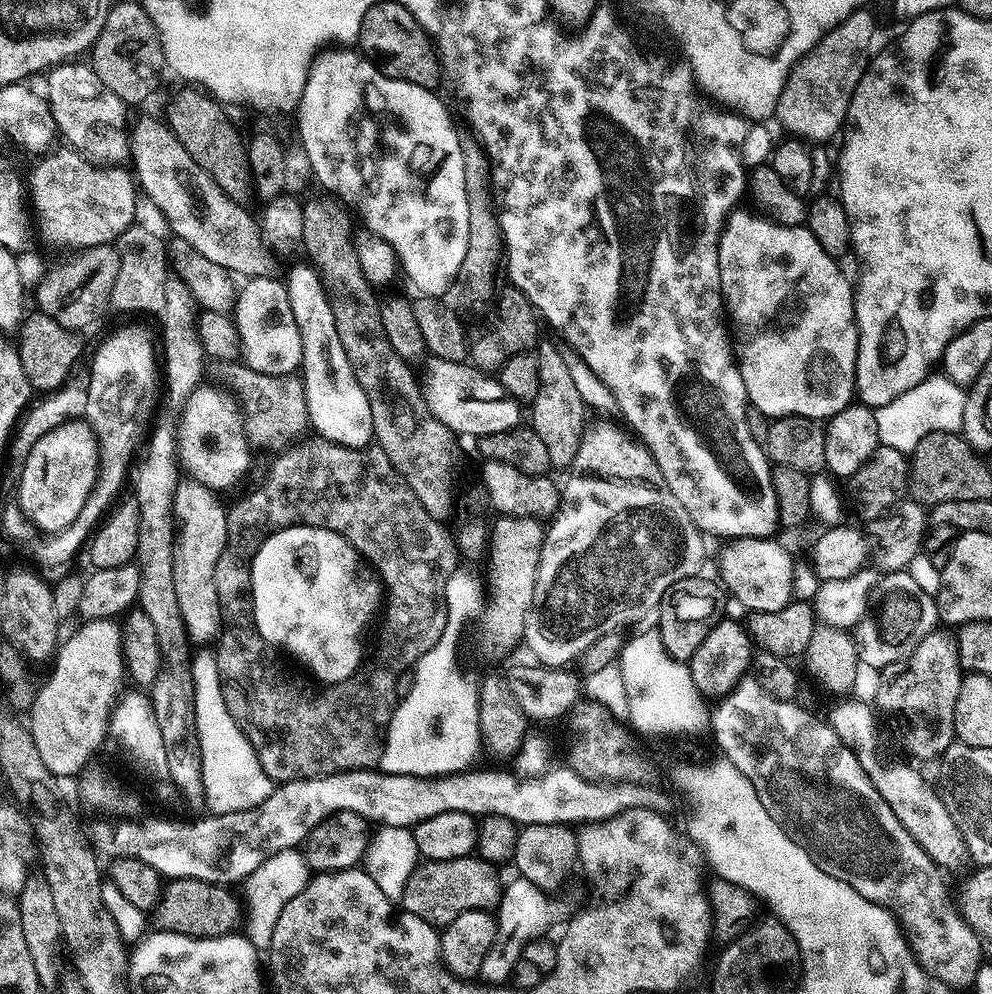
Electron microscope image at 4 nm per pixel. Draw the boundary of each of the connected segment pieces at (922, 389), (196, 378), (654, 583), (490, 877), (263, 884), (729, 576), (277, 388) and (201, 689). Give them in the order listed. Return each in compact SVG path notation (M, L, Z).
M942 372L931 373L926 379L914 386L913 390L899 395L894 402L875 409L875 422L881 445L898 449L908 454L918 442L932 432L959 433L962 422L967 391Z
M169 279L166 286L166 304L158 315L158 321L164 327L164 344L162 340L162 380L168 383L168 393L163 393L162 400L168 404L182 406L188 401L188 395L201 387L200 378L204 374L206 357L200 341L198 323L198 305L192 292L183 279Z
M596 424L585 431L582 442L578 446L578 454L574 458L570 471L567 473L568 481L562 484L562 499L555 516L551 517L544 534L544 545L538 566L538 578L534 586L532 610L526 625L526 648L541 665L568 666L583 654L592 642L596 642L603 635L619 633L620 628L628 628L648 615L655 613L664 596L682 578L690 578L701 571L704 564L704 540L696 523L686 514L686 506L674 498L672 491L666 486L662 478L662 470L658 470L658 462L654 462L643 443L627 427L616 424Z
M476 854L449 860L424 860L417 863L410 878L406 878L406 890L402 890L402 898L399 903L402 905L403 911L414 914L433 926L443 926L454 922L454 918L458 918L458 914L466 914L475 908L492 910L499 905L502 879L500 880L500 876L496 872L499 872L497 865L491 864L489 860L480 859Z
M288 848L272 855L261 866L246 877L244 887L244 934L248 937L257 951L264 952L272 944L274 926L282 909L296 894L300 894L310 879L310 869L299 849Z
M738 536L725 544L720 552L719 579L731 599L733 596L749 613L782 610L793 603L794 558L776 538Z
M228 362L223 367L224 380L232 387L231 395L238 401L244 421L244 434L253 449L276 444L279 440L292 442L303 437L307 433L304 431L309 431L308 403L304 393L304 382L299 375L262 374L243 362Z
M211 653L193 655L192 677L196 733L200 743L200 761L204 779L202 796L203 799L208 799L207 811L212 814L230 814L258 806L272 793L274 782L266 774L266 770L262 770L262 762L258 762L256 747L248 741L247 731L240 721L233 718L228 703L224 701L226 689L220 679L215 655Z

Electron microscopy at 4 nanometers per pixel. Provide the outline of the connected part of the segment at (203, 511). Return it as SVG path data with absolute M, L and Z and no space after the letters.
M191 478L181 479L174 494L174 514L178 531L176 533L176 545L174 546L174 594L178 594L178 610L182 610L182 622L188 631L189 641L193 645L211 645L219 637L222 631L220 624L220 589L214 582L214 574L218 566L218 558L228 541L228 513L225 505L220 505L220 500L213 489Z

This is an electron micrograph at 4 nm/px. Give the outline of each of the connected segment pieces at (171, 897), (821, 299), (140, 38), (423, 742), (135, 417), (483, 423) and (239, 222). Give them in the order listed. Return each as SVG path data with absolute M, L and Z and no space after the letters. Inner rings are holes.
M194 878L168 880L160 898L150 912L150 924L155 931L186 934L187 936L226 936L233 931L236 918L241 917L239 901L231 896L227 887L207 884Z
M738 208L729 213L723 234L720 235L719 282L720 292L724 295L724 306L731 320L730 328L734 333L734 355L740 366L749 405L769 418L807 416L815 421L827 421L834 414L841 412L847 404L853 403L856 392L856 355L860 345L860 334L856 330L853 281L851 279L848 281L847 274L836 265L839 264L837 257L822 250L822 246L807 226L786 227L767 217L755 213L752 215L742 209Z
M134 2L134 4L113 3L109 7L106 22L98 34L96 43L90 49L91 56L90 67L98 74L98 78L102 78L104 85L114 94L118 94L118 98L128 106L150 99L152 91L160 84L160 71L165 71L166 68L159 32L155 29L154 22L147 16L146 10L140 2Z
M458 568L447 582L447 622L442 637L420 658L412 668L412 688L409 694L399 699L391 722L388 723L388 733L385 736L382 758L379 769L388 773L403 776L443 776L463 771L471 764L482 746L480 735L479 685L477 681L464 676L458 666L458 642L466 623L479 615L486 603L486 590L483 577Z
M124 324L114 329L97 346L89 371L89 404L84 412L85 417L91 412L104 412L104 422L93 425L100 443L100 469L96 475L96 485L86 498L86 506L78 510L78 518L74 518L70 526L47 538L34 538L30 542L27 551L41 564L41 569L68 564L82 552L106 513L117 503L116 495L123 488L125 491L134 457L154 420L152 411L156 408L156 400L158 404L156 380L158 384L158 344L152 341L150 329L140 324Z
M429 355L423 364L422 391L429 413L441 420L453 434L460 435L461 432L464 436L479 438L505 432L521 423L521 402L508 394L495 375L487 376L484 373L487 371L468 362L439 360L434 355Z
M148 116L137 124L136 129L131 129L130 152L133 157L136 155L134 179L139 191L143 195L145 192L156 203L157 210L168 219L169 226L188 243L185 245L191 251L202 254L202 258L210 258L210 262L218 262L218 266L240 278L271 276L277 271L276 260L272 257L273 249L266 243L257 217L252 217L244 209L243 203L231 200L218 186L218 182L214 182L214 178L210 178L210 174L206 174L206 170L202 170L202 166L198 166L194 158L190 158L186 146L182 146L182 142L163 119L155 120Z

